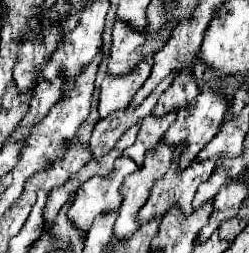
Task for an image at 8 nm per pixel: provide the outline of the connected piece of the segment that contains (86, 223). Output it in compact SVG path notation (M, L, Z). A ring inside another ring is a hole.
M119 157L109 177L93 177L81 185L81 189L77 191L77 199L67 211L69 221L75 223L81 235L87 235L97 215L103 215L105 211L117 211L117 207L121 205L121 183L133 171L137 171L135 161Z

